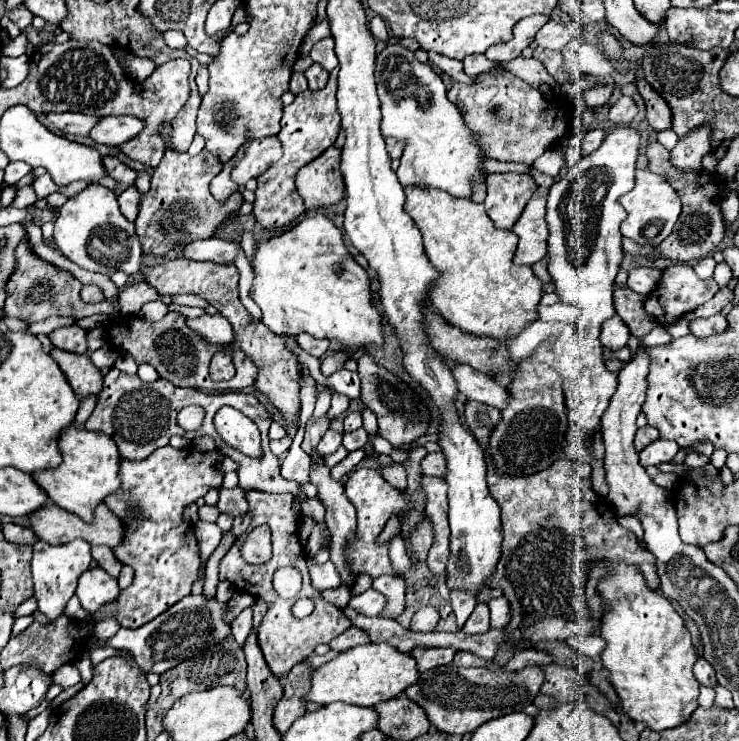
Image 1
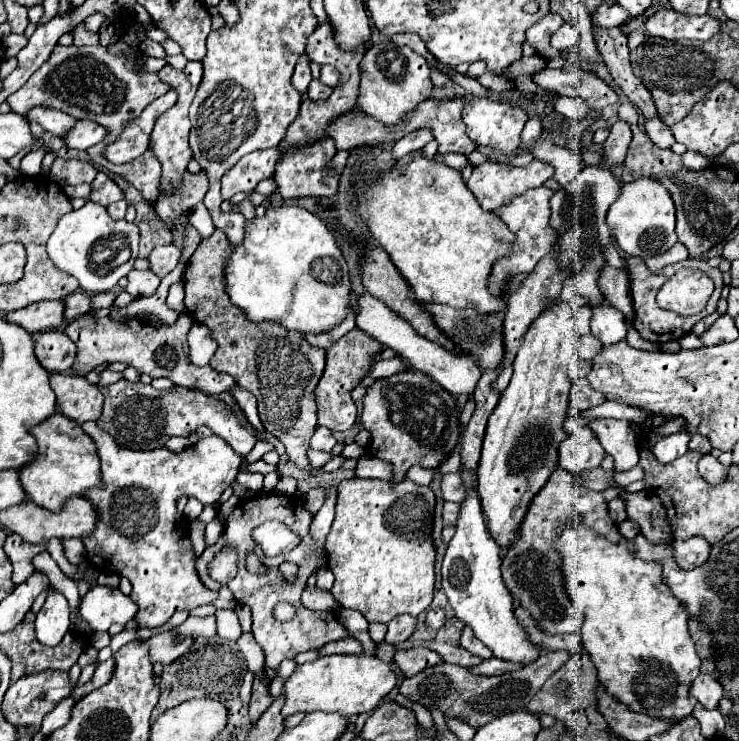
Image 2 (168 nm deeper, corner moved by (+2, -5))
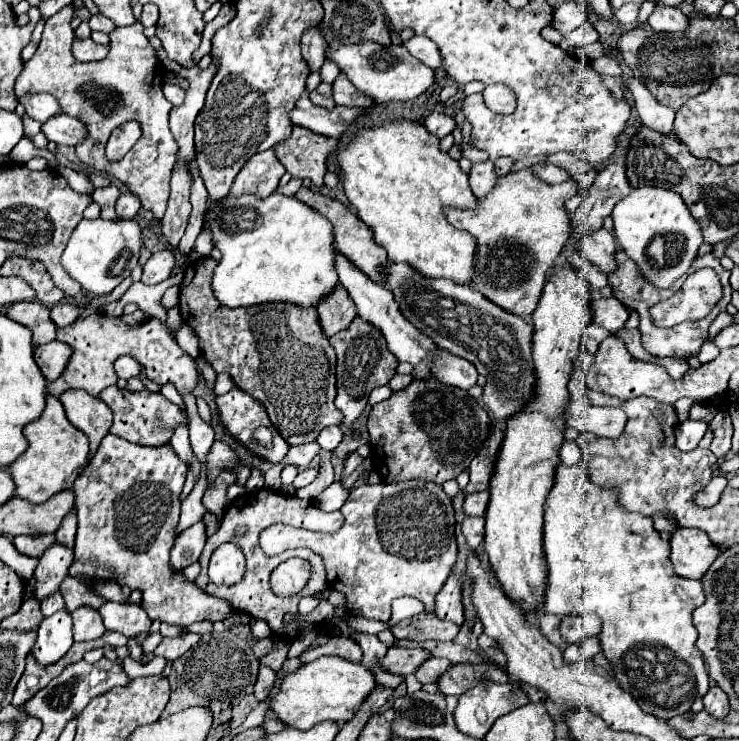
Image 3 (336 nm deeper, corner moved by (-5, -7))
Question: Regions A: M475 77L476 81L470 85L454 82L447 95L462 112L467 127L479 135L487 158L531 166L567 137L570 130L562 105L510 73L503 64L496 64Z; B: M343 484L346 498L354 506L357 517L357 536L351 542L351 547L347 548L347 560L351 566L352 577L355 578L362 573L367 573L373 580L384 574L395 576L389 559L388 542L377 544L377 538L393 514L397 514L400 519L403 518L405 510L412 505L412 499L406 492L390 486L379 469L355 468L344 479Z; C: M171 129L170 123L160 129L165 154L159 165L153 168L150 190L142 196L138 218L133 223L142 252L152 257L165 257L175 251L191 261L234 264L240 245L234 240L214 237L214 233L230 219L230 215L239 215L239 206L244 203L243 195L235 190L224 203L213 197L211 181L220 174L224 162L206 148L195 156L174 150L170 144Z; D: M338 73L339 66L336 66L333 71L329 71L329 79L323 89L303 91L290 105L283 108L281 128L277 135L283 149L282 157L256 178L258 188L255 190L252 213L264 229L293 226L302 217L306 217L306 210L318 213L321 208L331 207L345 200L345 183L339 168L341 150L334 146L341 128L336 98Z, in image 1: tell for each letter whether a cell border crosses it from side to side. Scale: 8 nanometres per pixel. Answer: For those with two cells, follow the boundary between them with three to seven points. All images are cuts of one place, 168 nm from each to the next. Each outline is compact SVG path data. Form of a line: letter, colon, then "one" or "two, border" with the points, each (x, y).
A: one
B: one
C: two, border (213, 237), (209, 236), (193, 240), (181, 250), (181, 253)
D: two, border (333, 146), (329, 146), (310, 160), (296, 174), (295, 186), (307, 209)

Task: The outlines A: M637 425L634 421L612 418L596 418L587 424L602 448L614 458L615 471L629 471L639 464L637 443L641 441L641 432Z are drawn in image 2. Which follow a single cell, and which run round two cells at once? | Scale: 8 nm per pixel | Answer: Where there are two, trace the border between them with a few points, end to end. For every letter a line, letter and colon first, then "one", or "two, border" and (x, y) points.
A: one

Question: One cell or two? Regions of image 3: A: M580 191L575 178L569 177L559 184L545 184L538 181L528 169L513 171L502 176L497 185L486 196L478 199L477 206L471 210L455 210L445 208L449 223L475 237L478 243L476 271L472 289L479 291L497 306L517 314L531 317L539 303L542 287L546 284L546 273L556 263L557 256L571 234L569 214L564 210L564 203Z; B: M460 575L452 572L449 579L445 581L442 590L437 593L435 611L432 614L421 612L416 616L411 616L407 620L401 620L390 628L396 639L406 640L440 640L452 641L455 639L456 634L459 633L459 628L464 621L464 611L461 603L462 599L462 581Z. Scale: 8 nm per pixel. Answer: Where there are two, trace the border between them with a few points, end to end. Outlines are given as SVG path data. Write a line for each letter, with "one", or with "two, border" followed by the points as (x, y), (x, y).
A: one
B: two, border (434, 613), (441, 619), (450, 620), (460, 626)

